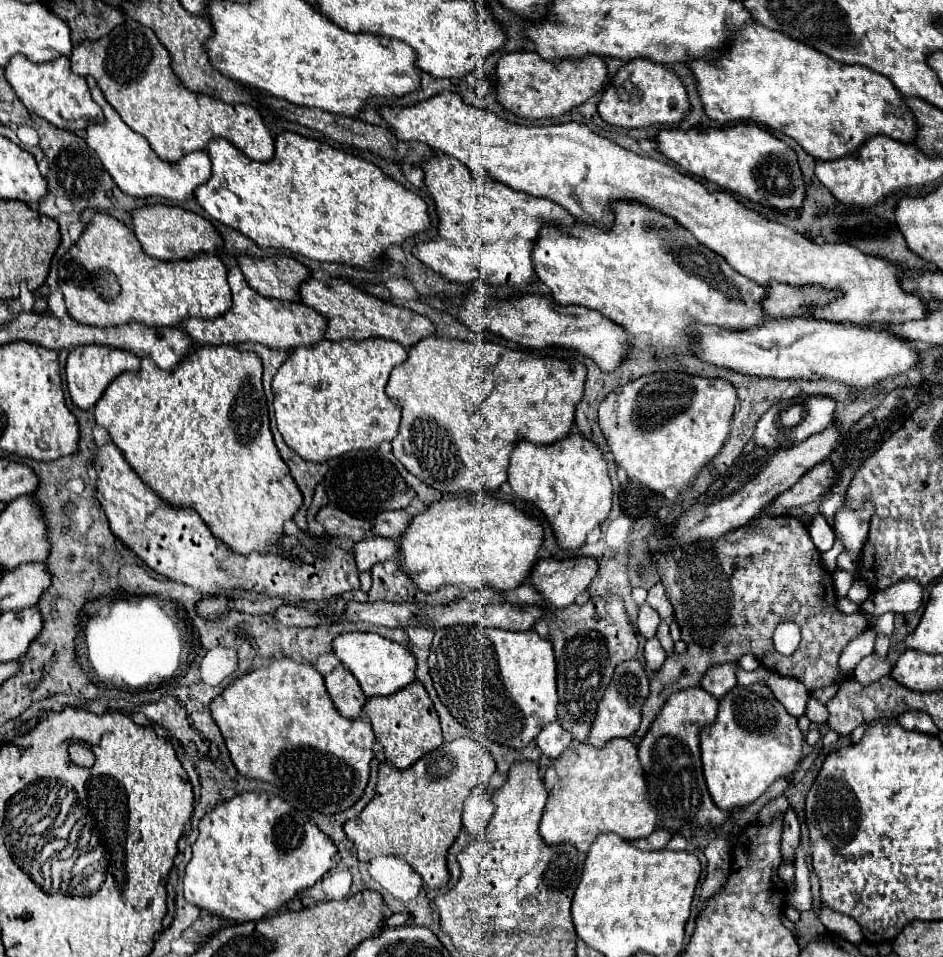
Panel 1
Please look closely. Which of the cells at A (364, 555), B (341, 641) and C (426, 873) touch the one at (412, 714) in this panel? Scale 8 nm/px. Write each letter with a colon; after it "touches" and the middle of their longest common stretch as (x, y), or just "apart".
A: apart
B: touches (393, 693)
C: touches (415, 761)

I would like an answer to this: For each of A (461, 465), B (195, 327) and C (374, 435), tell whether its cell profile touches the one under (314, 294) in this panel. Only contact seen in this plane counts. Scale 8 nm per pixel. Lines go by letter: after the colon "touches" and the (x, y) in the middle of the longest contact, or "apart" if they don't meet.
A: touches (420, 340)
B: touches (319, 314)
C: touches (368, 338)

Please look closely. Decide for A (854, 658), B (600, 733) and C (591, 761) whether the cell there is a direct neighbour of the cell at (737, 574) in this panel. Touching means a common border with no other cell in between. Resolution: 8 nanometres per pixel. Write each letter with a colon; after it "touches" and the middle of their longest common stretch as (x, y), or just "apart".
A: touches (846, 647)
B: touches (641, 709)
C: touches (633, 743)

